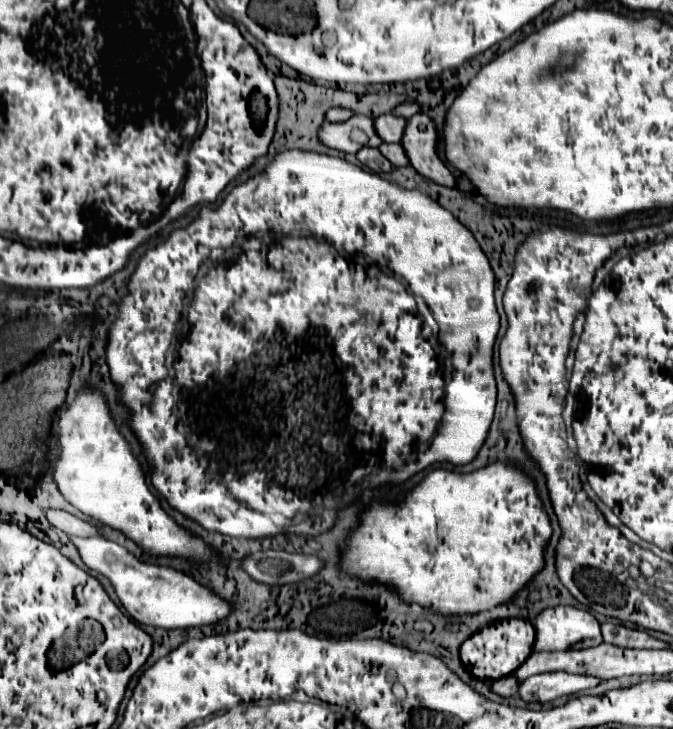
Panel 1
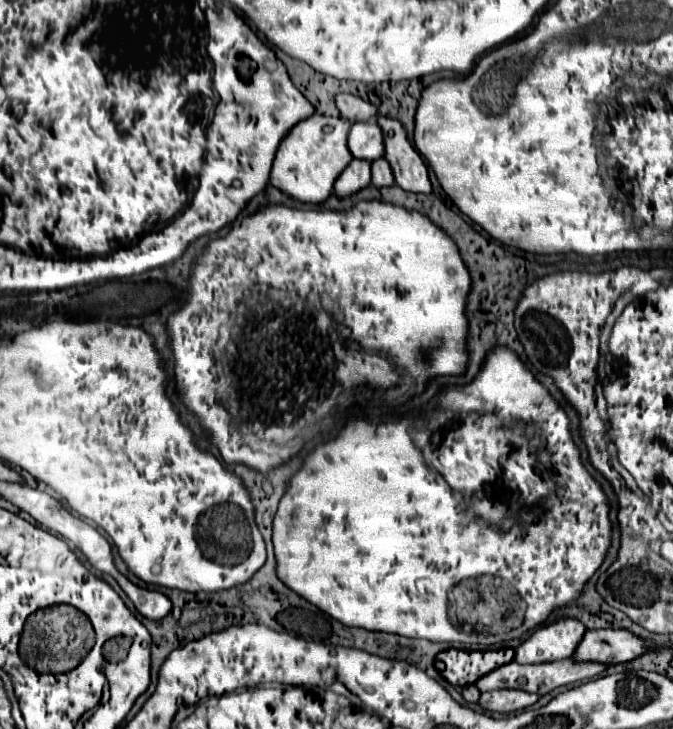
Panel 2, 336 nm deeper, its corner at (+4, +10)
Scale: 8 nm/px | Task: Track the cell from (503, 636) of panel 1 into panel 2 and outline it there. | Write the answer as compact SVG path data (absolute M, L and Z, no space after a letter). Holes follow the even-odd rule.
M448 648L436 656L436 668L438 672L454 686L468 686L474 684L484 674L508 664L514 660L512 648L502 650L456 650Z

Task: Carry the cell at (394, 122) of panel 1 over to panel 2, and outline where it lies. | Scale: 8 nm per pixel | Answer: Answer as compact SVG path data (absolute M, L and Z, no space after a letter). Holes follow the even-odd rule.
M356 122L348 134L348 148L354 158L376 160L384 154L384 134L376 122Z

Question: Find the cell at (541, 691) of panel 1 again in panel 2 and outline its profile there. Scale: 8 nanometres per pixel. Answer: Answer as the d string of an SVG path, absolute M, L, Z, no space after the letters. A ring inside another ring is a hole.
M502 688L502 690L492 690L484 692L480 696L480 706L490 712L518 712L522 708L532 706L538 700L538 694L524 692L524 690L514 690L514 688Z

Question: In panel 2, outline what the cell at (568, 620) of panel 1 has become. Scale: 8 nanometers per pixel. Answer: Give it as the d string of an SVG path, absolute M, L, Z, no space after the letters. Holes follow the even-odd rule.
M558 618L538 628L524 640L514 654L518 664L542 664L570 658L586 634L586 626L576 618Z

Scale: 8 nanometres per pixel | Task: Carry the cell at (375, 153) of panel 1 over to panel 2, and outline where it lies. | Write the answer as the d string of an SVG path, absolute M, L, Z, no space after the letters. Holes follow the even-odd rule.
M354 158L350 166L336 178L334 188L336 188L336 194L346 196L362 190L368 184L370 184L370 162Z

